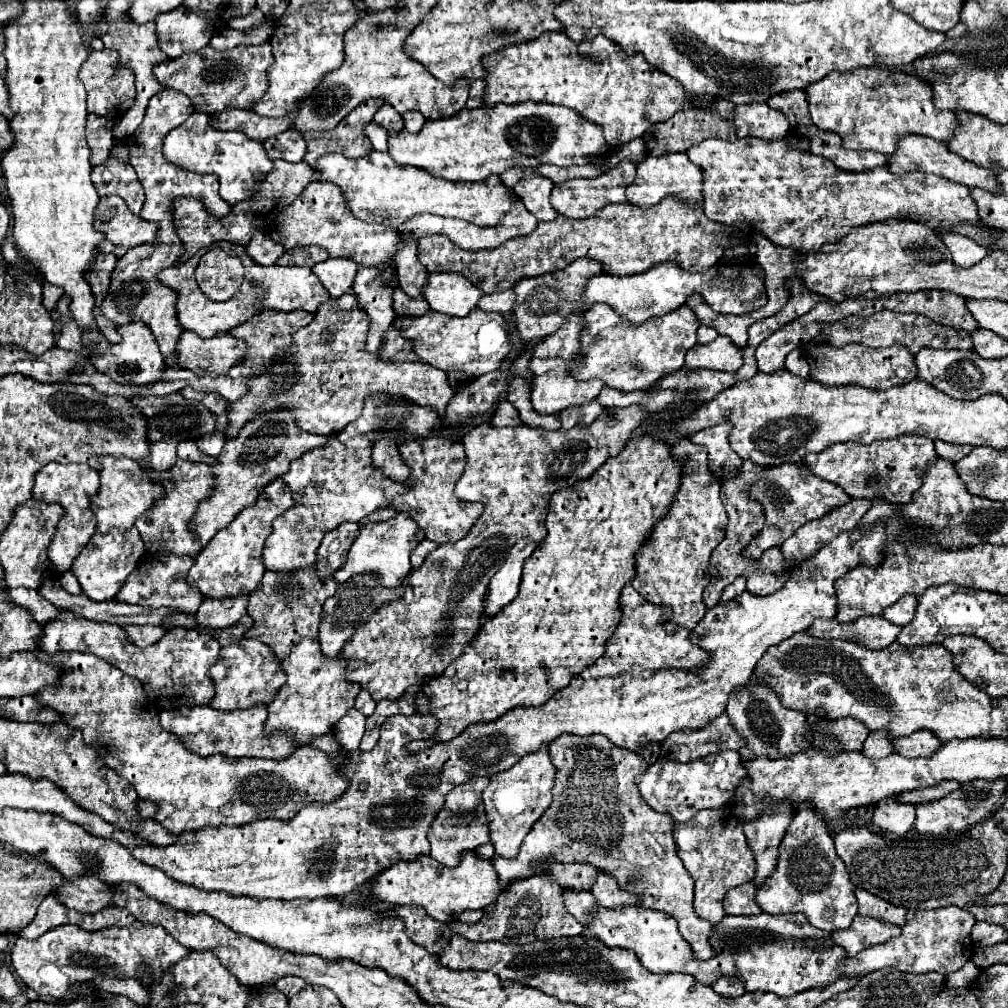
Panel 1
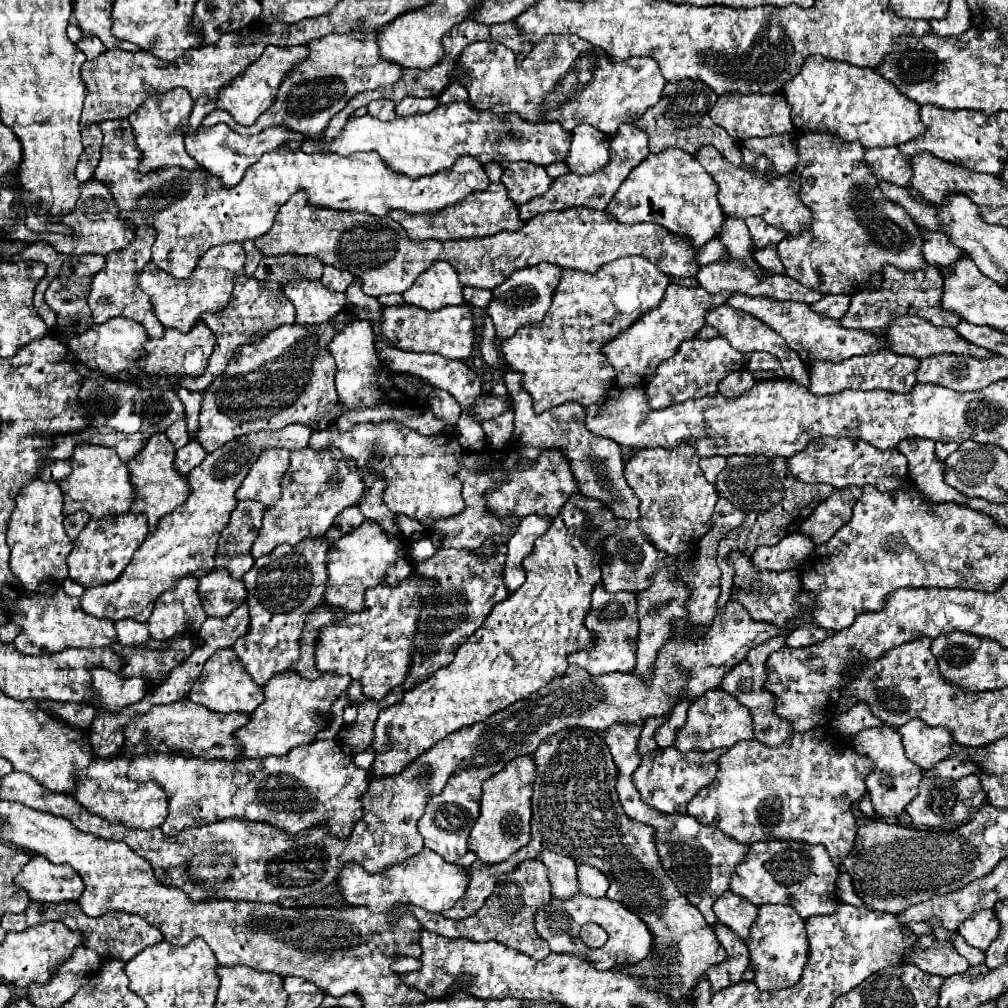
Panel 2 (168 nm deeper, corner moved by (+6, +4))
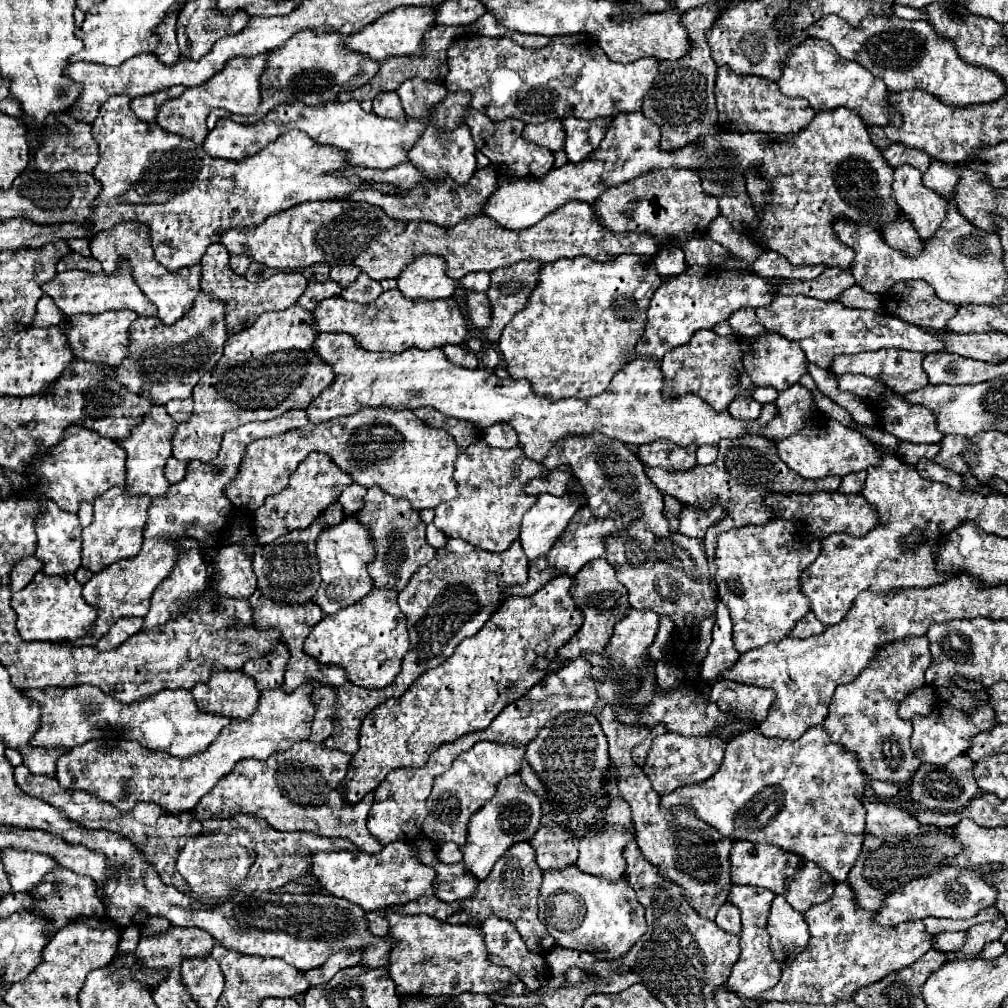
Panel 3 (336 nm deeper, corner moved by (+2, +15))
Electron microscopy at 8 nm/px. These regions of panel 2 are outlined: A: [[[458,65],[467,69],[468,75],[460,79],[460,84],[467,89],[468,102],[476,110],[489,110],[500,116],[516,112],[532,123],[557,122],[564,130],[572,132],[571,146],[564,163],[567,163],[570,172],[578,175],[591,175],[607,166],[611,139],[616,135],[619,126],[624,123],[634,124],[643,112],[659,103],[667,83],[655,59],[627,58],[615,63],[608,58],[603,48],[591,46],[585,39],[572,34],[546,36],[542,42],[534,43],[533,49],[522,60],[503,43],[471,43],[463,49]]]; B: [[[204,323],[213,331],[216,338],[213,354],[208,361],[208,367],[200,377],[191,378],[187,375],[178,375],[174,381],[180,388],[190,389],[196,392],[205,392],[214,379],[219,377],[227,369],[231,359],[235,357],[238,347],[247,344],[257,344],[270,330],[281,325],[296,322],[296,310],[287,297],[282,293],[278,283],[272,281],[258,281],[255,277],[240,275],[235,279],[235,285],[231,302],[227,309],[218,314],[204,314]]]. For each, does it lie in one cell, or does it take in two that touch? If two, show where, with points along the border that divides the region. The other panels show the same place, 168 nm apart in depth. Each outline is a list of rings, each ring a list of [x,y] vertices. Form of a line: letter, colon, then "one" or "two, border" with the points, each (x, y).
A: two, border (571, 131), (580, 123), (587, 123), (606, 134), (612, 135)
B: one

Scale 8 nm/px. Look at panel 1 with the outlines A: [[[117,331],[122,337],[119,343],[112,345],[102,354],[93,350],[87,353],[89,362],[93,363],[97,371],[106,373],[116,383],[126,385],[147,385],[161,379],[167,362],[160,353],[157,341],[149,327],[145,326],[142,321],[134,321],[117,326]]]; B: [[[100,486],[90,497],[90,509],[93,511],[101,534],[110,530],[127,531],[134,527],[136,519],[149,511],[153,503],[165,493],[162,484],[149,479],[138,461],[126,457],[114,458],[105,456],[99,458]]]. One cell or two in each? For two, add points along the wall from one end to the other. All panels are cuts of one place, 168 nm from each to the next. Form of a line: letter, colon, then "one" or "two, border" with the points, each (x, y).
A: one
B: one

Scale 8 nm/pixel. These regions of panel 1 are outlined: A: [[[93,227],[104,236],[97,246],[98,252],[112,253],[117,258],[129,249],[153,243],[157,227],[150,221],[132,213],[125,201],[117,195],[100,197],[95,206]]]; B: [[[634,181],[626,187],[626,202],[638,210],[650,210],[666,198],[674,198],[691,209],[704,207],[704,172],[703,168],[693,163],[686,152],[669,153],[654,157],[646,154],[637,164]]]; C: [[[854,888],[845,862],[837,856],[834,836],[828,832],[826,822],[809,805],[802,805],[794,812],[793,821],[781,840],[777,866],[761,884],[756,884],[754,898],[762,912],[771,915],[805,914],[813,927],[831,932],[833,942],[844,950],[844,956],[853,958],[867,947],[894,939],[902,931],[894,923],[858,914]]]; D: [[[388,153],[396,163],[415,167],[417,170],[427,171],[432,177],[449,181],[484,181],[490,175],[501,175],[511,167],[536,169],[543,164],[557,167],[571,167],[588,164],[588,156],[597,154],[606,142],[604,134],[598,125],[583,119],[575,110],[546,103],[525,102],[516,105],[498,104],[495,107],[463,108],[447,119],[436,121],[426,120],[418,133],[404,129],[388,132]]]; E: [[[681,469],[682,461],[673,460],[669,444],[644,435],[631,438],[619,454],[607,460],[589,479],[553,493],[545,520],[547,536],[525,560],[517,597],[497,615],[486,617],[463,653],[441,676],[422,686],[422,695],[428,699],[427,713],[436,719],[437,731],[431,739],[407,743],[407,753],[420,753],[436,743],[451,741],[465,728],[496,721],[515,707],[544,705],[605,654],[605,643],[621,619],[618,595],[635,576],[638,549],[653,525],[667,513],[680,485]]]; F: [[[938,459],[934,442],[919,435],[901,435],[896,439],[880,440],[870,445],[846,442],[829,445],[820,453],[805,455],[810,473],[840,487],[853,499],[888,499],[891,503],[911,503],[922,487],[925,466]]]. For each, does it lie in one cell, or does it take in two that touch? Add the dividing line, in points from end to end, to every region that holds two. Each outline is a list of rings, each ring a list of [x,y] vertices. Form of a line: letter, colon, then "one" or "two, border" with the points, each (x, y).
A: one
B: one
C: two, border (857, 913), (848, 926), (831, 932)
D: one
E: one
F: one

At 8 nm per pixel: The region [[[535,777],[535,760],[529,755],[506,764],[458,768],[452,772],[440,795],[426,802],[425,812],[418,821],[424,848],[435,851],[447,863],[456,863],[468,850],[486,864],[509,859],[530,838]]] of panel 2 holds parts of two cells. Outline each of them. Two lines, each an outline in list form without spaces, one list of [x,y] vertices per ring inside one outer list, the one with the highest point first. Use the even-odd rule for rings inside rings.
[[[522,755],[503,766],[503,770],[486,779],[482,785],[480,814],[468,839],[468,850],[486,864],[501,863],[510,858],[530,838],[533,782],[536,765],[533,756]]]
[[[504,763],[490,764],[479,768],[458,768],[452,772],[440,795],[426,802],[425,812],[418,821],[418,831],[424,840],[424,848],[435,851],[447,863],[456,863],[468,852],[471,828],[480,814],[482,785],[495,773],[503,770]]]

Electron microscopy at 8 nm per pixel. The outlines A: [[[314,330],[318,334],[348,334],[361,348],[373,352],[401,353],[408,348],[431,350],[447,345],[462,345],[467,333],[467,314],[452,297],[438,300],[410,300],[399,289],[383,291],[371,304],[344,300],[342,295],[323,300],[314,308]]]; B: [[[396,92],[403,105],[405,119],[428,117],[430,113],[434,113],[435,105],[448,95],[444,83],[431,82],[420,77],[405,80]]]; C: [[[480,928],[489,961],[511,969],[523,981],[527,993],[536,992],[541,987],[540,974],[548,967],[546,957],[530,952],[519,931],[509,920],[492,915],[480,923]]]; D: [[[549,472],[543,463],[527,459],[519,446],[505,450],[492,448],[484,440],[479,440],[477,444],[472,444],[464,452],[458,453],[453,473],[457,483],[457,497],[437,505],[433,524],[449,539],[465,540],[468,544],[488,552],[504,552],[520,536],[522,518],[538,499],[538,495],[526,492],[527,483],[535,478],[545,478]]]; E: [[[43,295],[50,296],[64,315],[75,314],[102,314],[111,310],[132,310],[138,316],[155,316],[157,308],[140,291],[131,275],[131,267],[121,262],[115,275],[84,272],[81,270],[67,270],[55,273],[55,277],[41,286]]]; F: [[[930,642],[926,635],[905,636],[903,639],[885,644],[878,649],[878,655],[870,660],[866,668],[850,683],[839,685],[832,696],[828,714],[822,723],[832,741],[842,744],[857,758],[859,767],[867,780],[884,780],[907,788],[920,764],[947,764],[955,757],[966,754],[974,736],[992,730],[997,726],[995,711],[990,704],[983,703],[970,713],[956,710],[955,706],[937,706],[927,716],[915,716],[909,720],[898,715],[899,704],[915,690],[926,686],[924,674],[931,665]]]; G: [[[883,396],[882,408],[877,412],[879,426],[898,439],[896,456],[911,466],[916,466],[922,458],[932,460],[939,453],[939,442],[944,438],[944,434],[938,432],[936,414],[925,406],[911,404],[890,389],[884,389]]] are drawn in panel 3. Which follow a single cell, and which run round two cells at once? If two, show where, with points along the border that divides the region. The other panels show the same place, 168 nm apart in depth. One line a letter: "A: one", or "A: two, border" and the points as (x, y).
A: one
B: one
C: one
D: one
E: one
F: two, border (911, 721), (909, 743), (912, 752), (921, 763)
G: two, border (898, 441), (902, 439), (917, 443), (938, 443)

